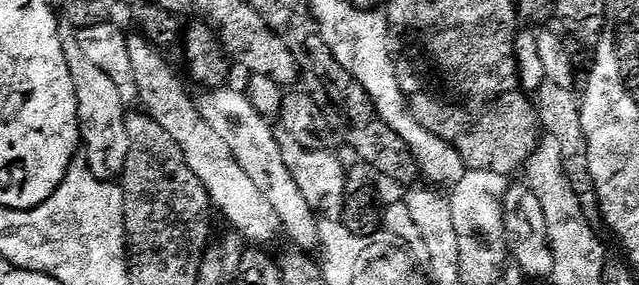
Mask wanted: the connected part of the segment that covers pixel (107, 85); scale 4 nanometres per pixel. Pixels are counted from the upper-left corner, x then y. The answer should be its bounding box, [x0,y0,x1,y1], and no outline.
[61,30,128,181]

